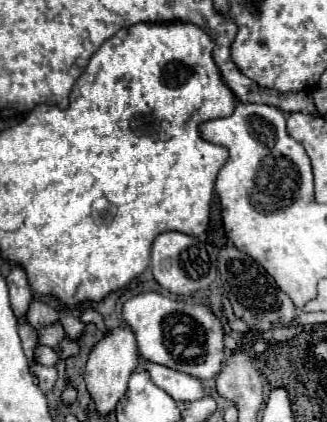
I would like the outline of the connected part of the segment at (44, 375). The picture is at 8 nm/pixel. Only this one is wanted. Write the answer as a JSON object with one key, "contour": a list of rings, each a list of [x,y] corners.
{"contour":[[[34,364],[32,366],[32,374],[38,376],[42,390],[50,390],[54,386],[56,378],[58,378],[56,376],[56,368],[46,368],[46,366],[40,366],[40,364]]]}

